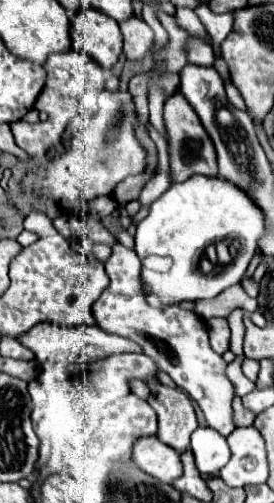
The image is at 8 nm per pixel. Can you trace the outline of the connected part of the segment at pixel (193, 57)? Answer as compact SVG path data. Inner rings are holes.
M192 39L188 43L188 61L194 63L194 65L212 65L214 63L212 47L208 43Z

